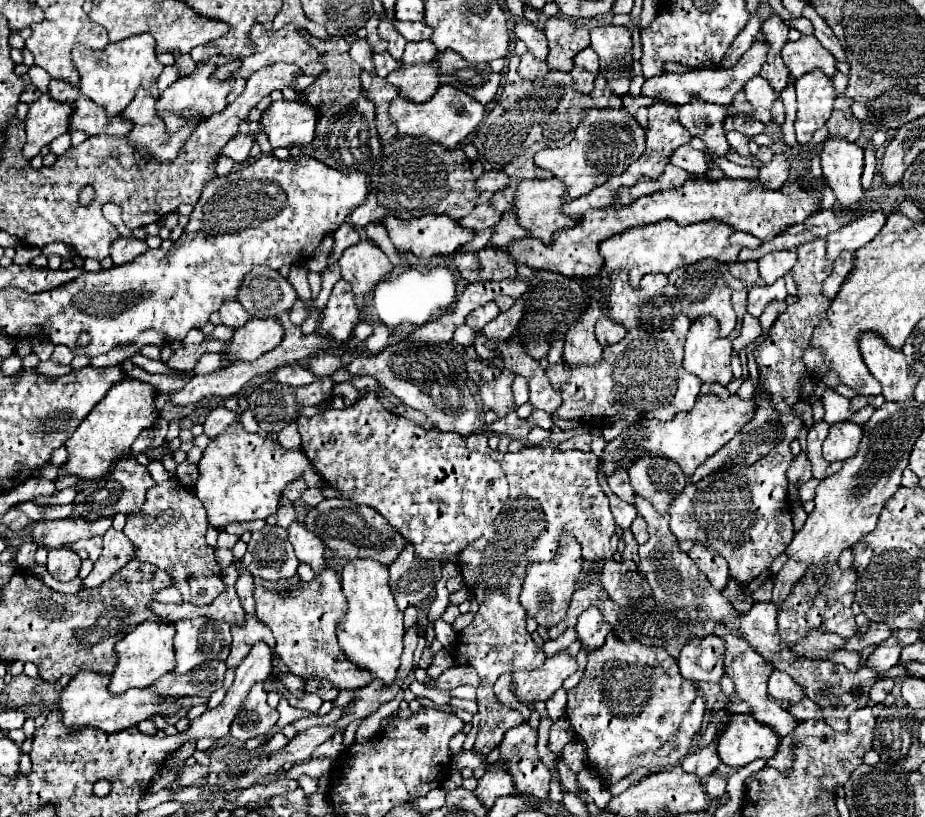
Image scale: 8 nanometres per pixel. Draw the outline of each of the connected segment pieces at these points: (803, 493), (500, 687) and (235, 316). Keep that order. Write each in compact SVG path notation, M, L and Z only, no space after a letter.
M816 478L808 480L806 484L802 484L802 486L800 486L800 500L802 500L802 502L814 500L814 496L816 496L816 486L818 486L818 480L816 480Z
M510 672L504 673L494 685L494 693L497 698L502 702L505 706L509 708L520 709L525 722L527 723L531 714L531 710L525 704L522 704L516 700L516 697L510 690L510 684L512 682L512 675Z
M226 300L222 306L220 306L220 320L222 324L226 326L232 326L232 328L240 328L242 324L246 324L250 320L250 316L244 312L244 308L240 306L238 300Z

